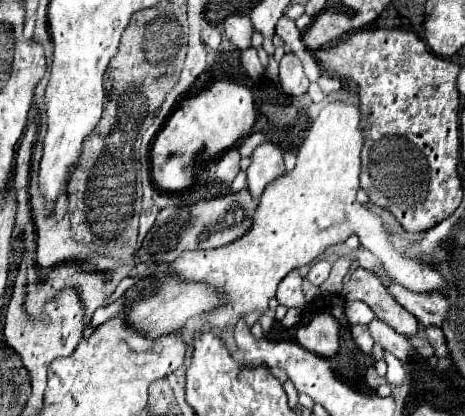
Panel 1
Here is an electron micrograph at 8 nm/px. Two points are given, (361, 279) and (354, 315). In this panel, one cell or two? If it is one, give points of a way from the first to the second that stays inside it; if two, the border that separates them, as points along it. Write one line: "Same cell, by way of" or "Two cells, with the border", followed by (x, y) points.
Two cells, with the border (347, 302), (358, 300), (367, 303), (372, 308), (372, 311), (376, 314), (377, 318)

